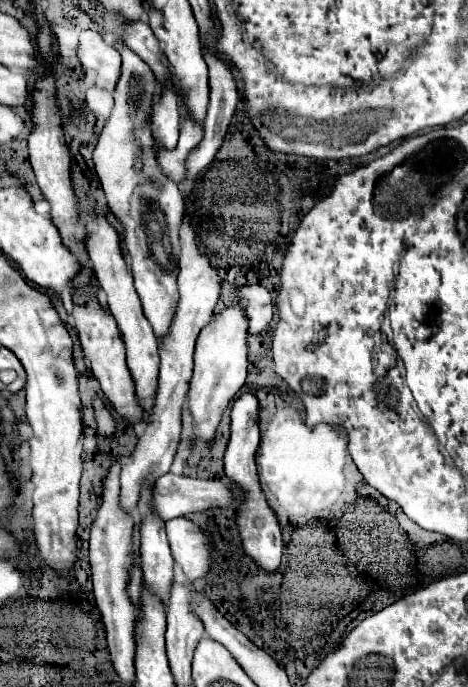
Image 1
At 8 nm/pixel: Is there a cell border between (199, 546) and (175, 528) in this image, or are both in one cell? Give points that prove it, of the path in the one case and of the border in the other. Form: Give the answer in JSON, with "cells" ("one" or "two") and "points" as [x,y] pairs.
{"cells":"one","points":[[188,540]]}

